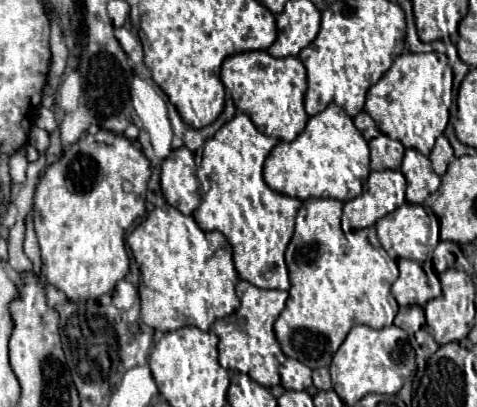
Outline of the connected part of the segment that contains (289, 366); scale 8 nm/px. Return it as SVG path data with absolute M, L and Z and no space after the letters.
M286 359L286 363L280 367L280 383L284 389L304 391L312 387L312 369L298 359Z

